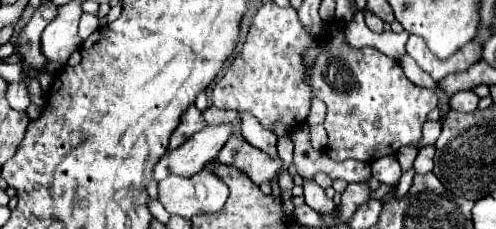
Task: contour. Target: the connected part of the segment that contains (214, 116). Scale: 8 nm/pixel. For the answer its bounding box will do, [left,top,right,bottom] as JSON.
[203,106,241,134]

